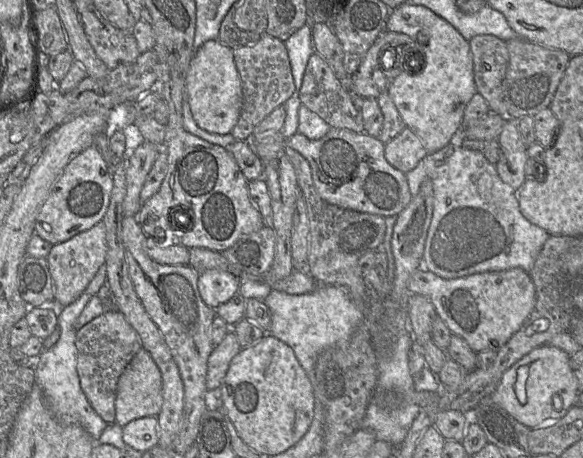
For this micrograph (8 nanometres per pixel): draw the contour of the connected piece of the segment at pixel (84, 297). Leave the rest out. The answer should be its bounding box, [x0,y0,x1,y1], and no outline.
[36,265,109,442]

